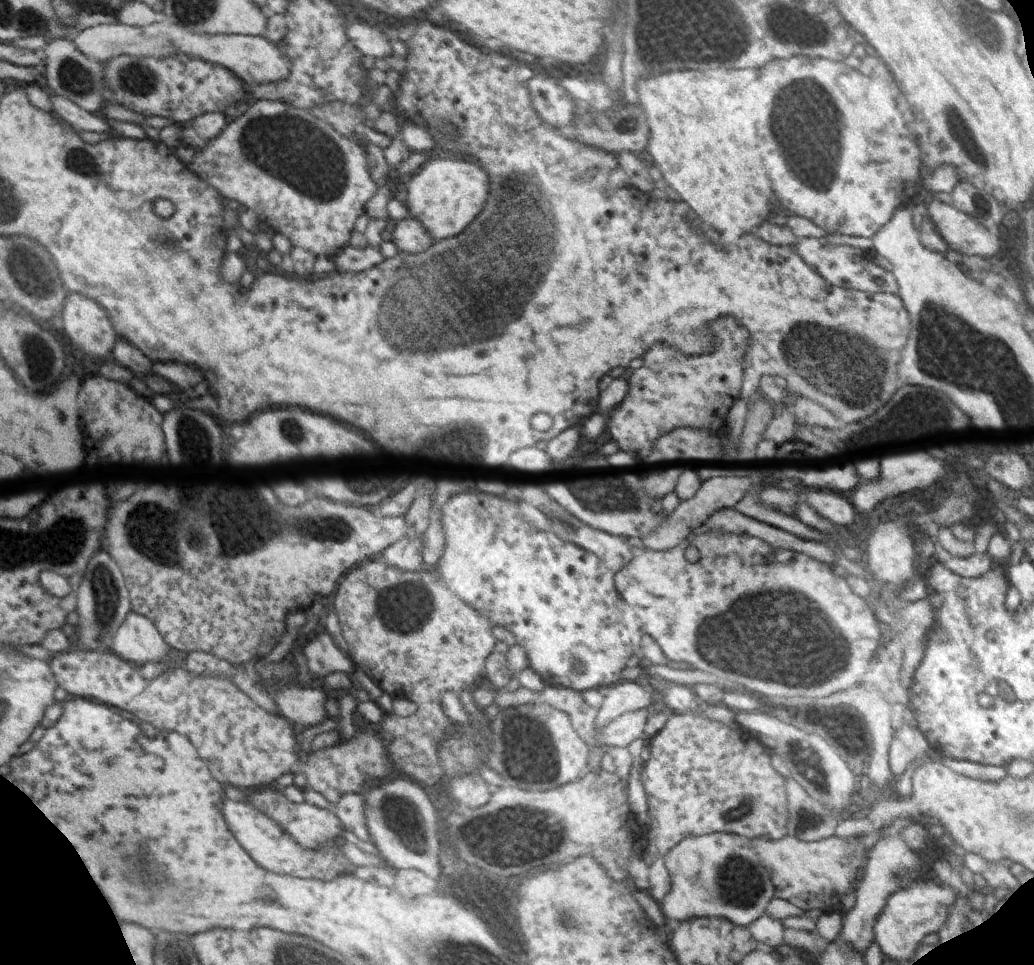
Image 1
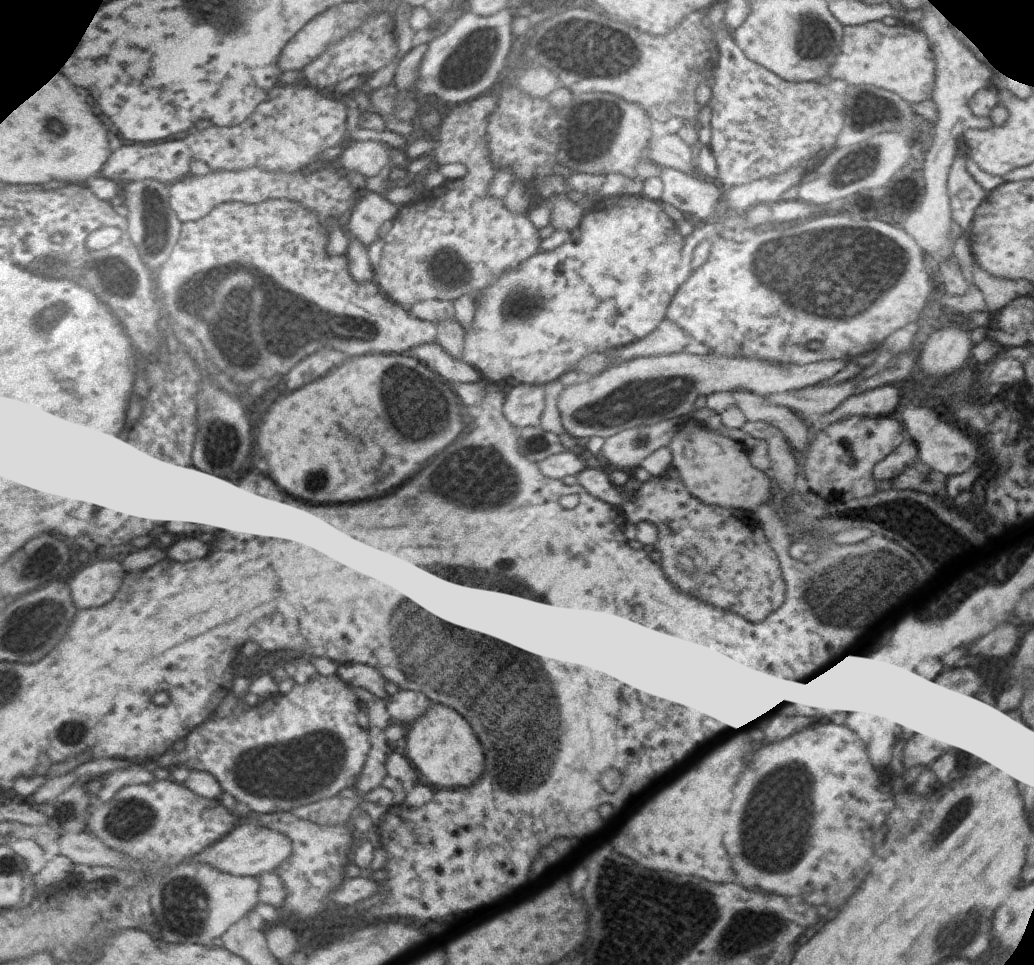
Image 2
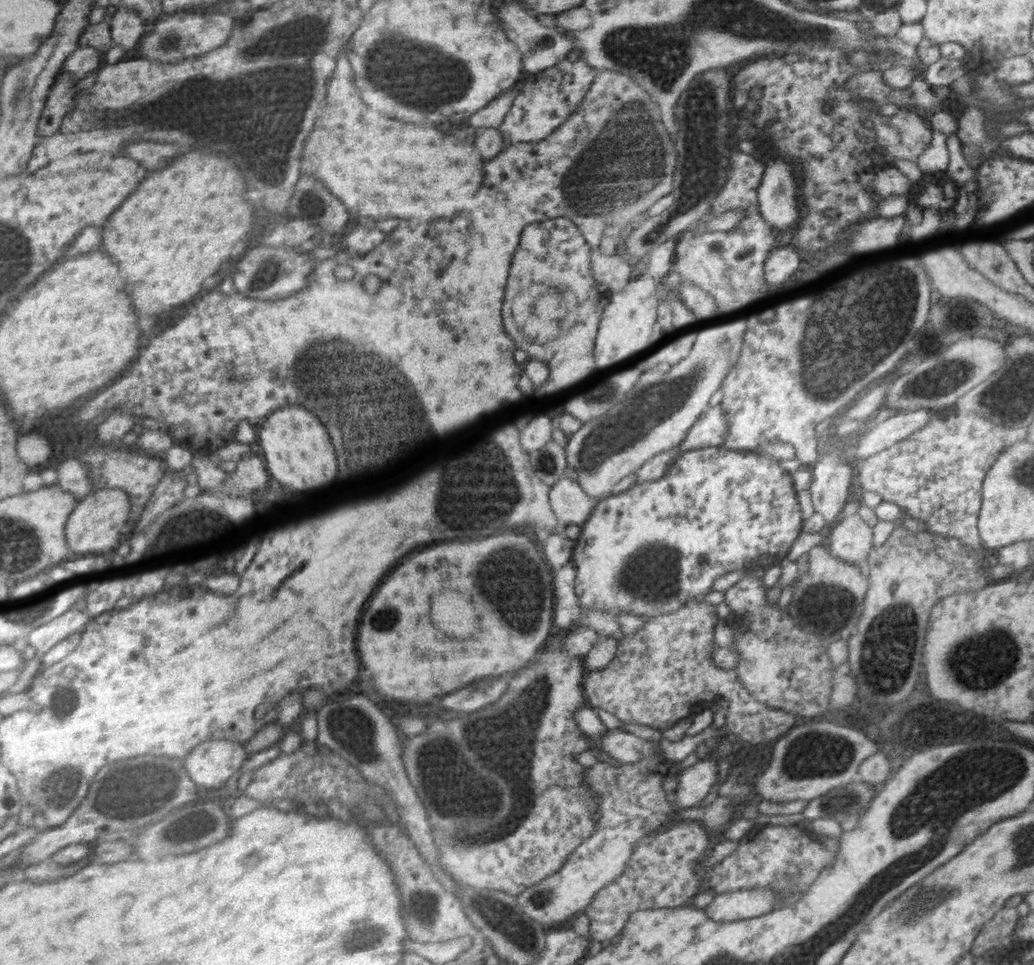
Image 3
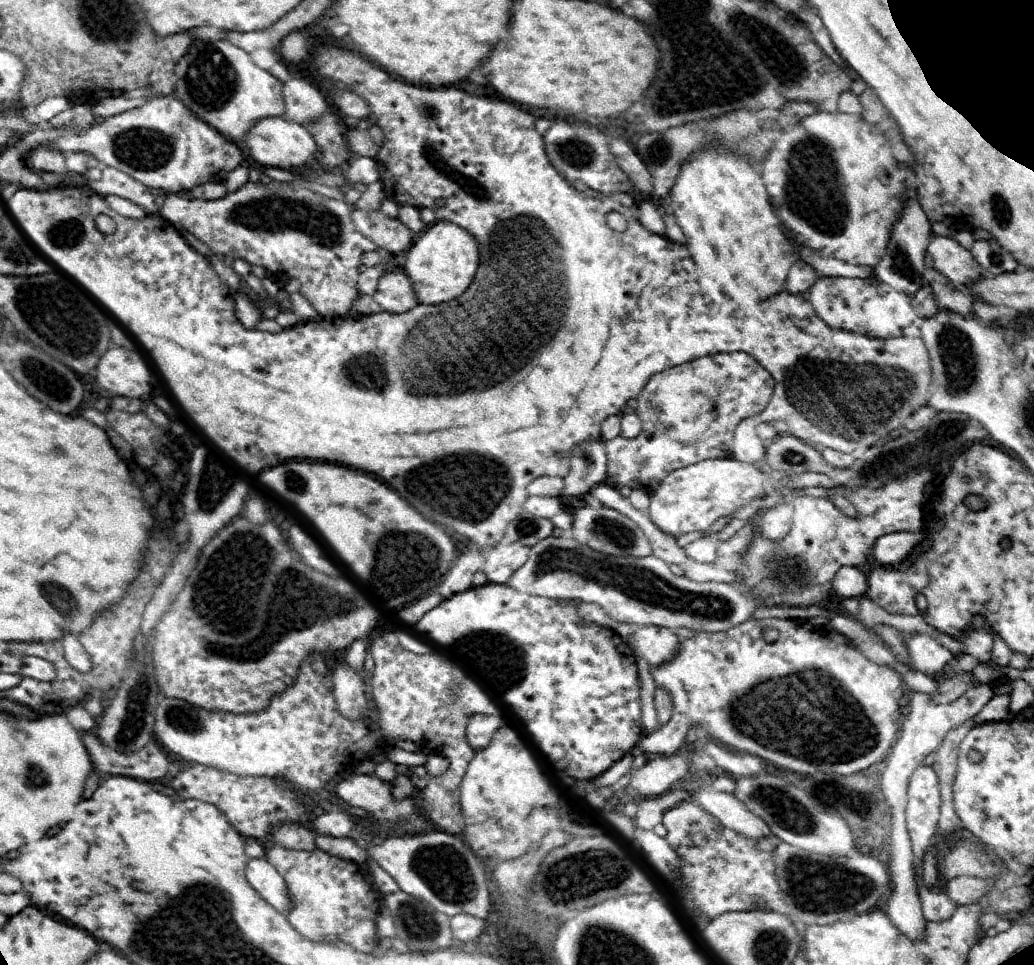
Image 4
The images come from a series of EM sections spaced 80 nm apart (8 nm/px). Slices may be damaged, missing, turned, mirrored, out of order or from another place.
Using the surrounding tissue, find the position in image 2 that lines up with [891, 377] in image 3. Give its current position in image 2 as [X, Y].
[815, 213]

